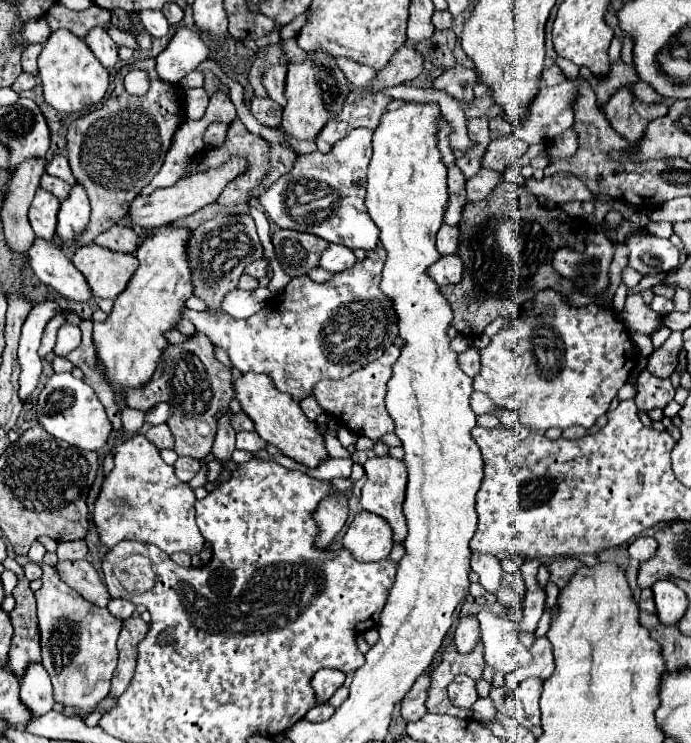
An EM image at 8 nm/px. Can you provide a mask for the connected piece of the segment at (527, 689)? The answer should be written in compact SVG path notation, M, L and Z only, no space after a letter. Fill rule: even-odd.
M525 679L517 689L515 695L523 705L527 721L531 725L539 725L539 697L543 691L543 681L541 679Z

